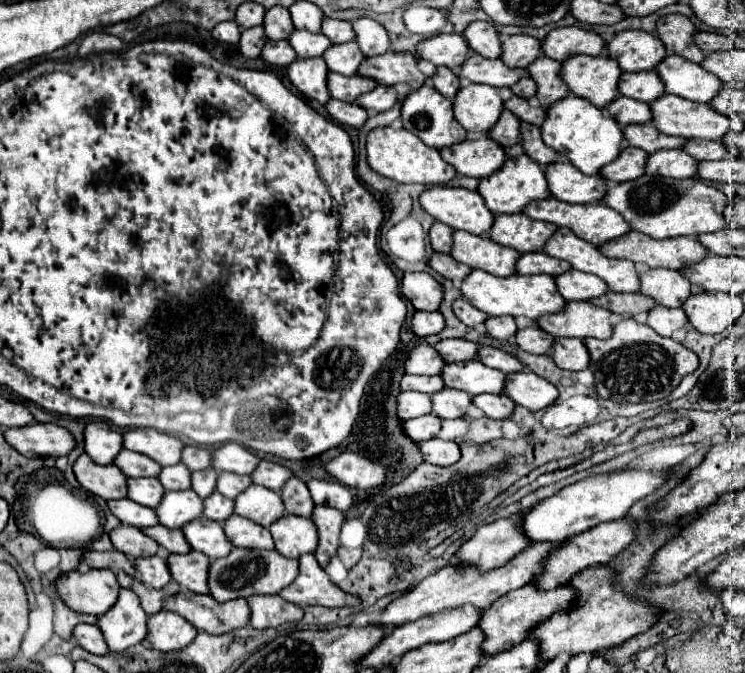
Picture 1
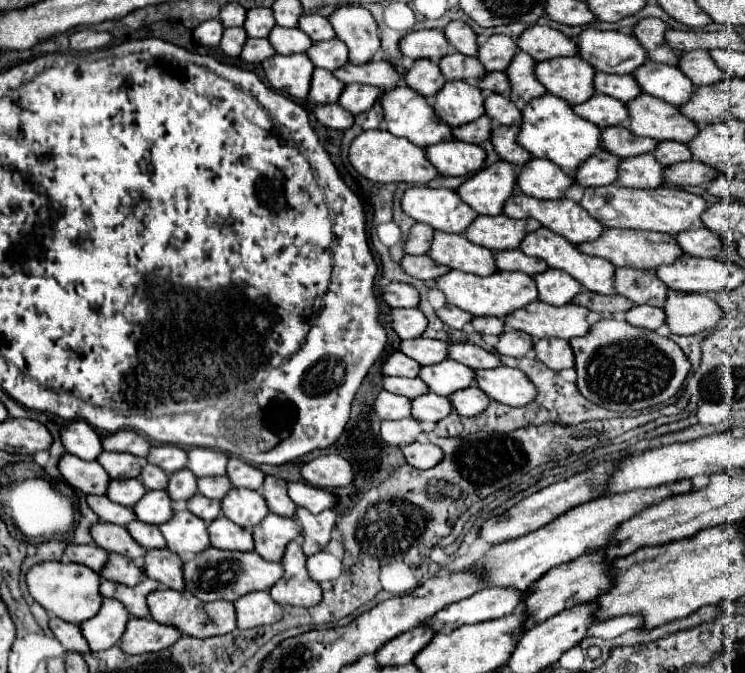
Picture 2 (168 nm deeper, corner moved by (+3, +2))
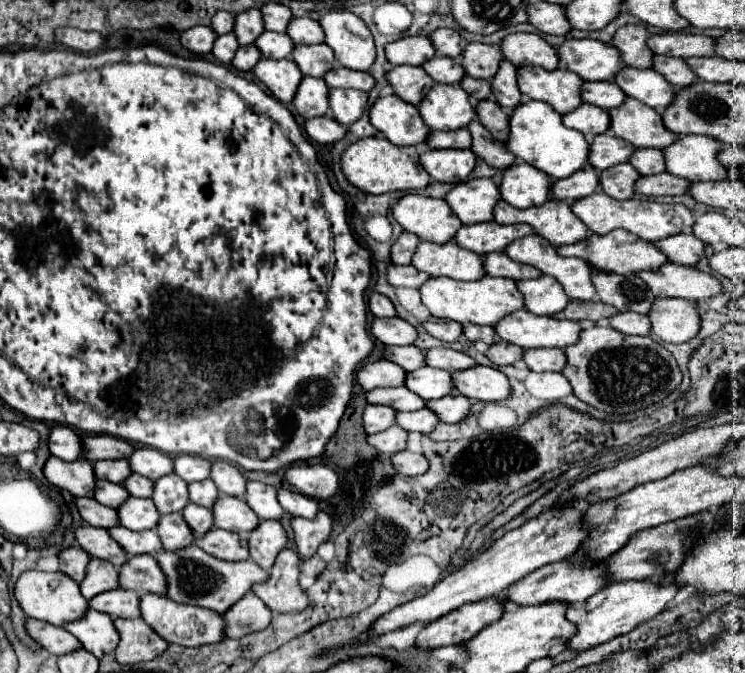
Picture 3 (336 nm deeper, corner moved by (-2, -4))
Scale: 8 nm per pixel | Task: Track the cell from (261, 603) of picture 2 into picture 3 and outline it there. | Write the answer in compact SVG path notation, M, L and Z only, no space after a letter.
M249 591L233 607L229 607L229 611L223 613L225 639L239 639L247 633L265 629L271 623L271 617L271 609Z

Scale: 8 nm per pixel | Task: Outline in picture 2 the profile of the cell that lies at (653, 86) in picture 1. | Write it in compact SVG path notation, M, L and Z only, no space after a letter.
M596 73L596 91L606 93L610 97L616 97L624 103L632 101L642 93L638 81L634 81L632 75L610 75L610 73Z

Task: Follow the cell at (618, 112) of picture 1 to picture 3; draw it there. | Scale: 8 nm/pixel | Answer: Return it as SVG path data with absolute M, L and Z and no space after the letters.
M581 103L571 113L563 115L563 125L567 125L569 129L575 129L575 131L581 131L587 137L587 141L593 135L605 133L607 123L611 123L611 119L607 119L607 111L603 111L599 107L585 105L585 103Z

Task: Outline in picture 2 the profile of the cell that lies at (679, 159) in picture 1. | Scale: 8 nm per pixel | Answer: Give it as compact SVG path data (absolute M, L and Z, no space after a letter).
M644 153L644 155L622 161L622 169L620 169L620 177L616 185L656 189L664 185L662 183L664 175L666 175L666 165L662 165L652 153Z

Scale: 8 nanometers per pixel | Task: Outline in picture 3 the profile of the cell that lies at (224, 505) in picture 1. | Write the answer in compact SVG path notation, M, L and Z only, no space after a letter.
M187 503L185 509L181 511L181 515L183 515L185 523L191 527L191 531L193 531L197 537L203 537L203 535L213 527L211 509L205 509L205 507Z

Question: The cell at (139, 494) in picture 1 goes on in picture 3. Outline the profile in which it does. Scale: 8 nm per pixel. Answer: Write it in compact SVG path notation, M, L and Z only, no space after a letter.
M97 481L95 483L95 495L93 495L99 503L111 507L111 509L117 509L119 503L123 503L123 499L127 499L127 491L123 491L123 485L117 485L117 483L103 483L103 481Z

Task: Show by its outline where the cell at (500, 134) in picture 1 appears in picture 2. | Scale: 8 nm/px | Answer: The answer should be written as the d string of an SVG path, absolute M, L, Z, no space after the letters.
M482 115L478 121L472 121L470 125L454 129L454 137L468 143L482 143L490 139L490 135L492 135L492 119L488 115Z

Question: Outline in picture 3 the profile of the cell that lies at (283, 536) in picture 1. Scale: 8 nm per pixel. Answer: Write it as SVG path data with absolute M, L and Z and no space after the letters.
M261 521L249 533L249 553L259 567L269 571L275 563L275 557L287 545L287 533L279 521Z

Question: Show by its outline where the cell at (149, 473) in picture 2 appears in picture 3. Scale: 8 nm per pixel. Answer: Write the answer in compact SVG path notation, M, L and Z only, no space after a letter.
M131 473L123 481L123 487L127 489L127 493L131 497L149 497L151 495L151 481L147 477L141 477L141 475L135 475L135 473Z

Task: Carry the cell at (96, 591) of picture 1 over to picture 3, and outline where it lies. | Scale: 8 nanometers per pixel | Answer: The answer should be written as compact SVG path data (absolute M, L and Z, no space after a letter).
M25 571L13 589L19 607L25 611L27 617L31 619L39 619L39 621L47 621L51 625L63 625L71 619L83 617L85 609L89 607L87 599L83 599L83 595L79 595L79 585L71 579L67 579L67 575L63 575L61 571L57 573L43 573L43 571Z

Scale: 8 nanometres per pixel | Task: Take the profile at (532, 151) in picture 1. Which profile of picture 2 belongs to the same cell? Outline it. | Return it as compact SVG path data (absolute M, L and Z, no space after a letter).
M494 125L494 133L492 133L492 143L494 149L498 151L500 159L506 159L518 167L526 165L532 155L526 153L526 149L522 145L518 145L518 131L520 127L516 125Z

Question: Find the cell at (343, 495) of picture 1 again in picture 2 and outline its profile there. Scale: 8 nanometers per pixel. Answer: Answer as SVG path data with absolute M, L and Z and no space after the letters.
M288 483L288 493L290 497L294 497L294 503L298 507L310 509L314 515L334 507L334 495L330 491L308 483Z

